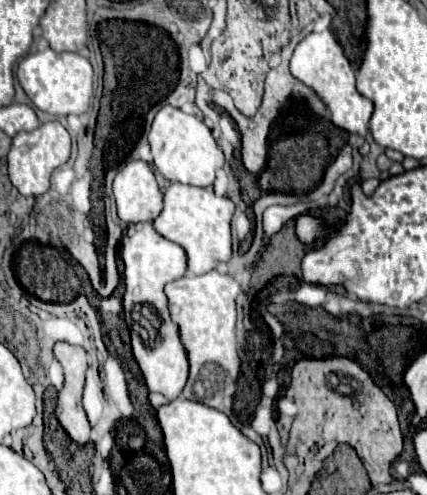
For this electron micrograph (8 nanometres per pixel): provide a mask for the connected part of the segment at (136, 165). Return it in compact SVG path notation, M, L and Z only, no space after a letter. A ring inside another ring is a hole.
M131 161L113 181L119 219L125 223L153 221L163 209L163 195L145 161Z

